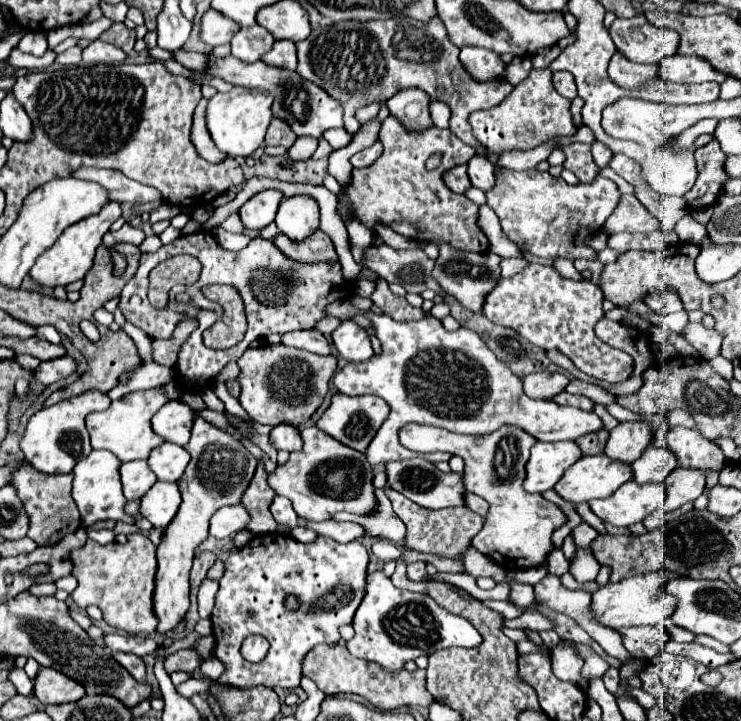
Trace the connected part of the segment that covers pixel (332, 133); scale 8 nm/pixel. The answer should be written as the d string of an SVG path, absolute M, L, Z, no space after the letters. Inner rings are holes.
M329 129L325 133L325 139L329 141L329 145L333 149L341 149L341 147L345 147L351 141L351 135L345 129Z

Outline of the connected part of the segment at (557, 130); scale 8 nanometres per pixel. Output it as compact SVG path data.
M531 69L527 79L523 79L501 105L471 113L469 123L473 127L473 135L487 147L487 155L495 171L501 171L503 167L497 161L503 151L527 151L555 137L575 135L577 127L573 125L569 105L571 101L561 97L551 85L551 69Z

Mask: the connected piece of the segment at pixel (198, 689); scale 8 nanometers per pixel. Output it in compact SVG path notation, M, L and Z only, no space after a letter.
M193 676L176 689L180 695L185 698L190 698L194 694L206 693L210 687L211 679L207 676Z

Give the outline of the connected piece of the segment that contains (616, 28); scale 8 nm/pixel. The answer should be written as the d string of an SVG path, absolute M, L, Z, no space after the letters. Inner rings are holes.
M645 15L615 19L609 35L617 51L635 63L659 63L663 57L673 55L679 45L677 31L653 27L645 21Z

